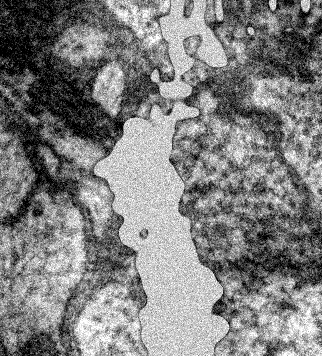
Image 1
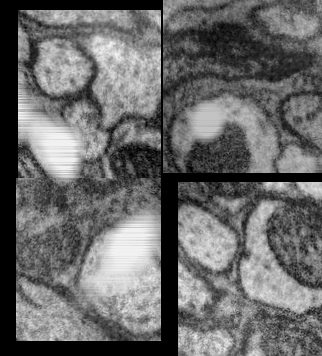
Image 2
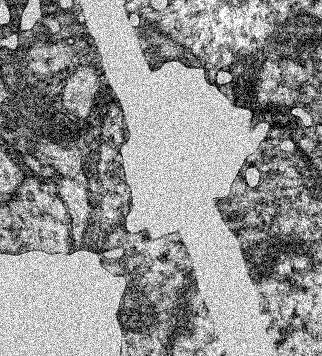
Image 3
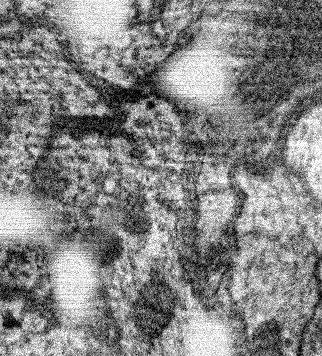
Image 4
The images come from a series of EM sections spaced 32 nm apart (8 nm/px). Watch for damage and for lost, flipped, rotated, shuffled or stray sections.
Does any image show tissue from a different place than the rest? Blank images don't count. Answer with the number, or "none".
2

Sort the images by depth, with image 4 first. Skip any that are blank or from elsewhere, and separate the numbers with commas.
4, 3, 1

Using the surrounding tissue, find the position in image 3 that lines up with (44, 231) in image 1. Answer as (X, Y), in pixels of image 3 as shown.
(38, 214)

